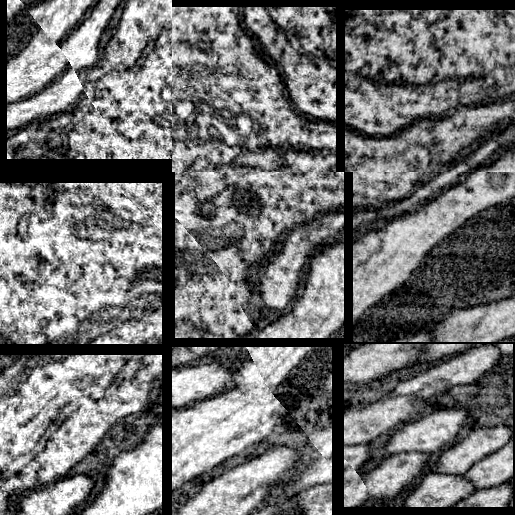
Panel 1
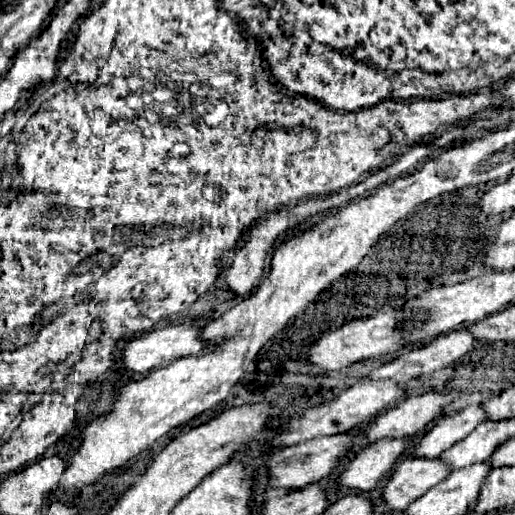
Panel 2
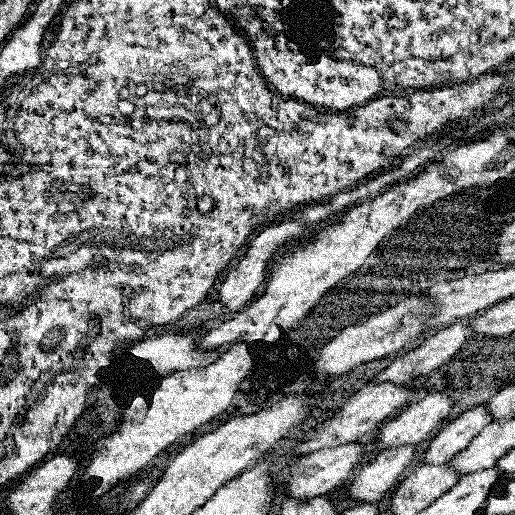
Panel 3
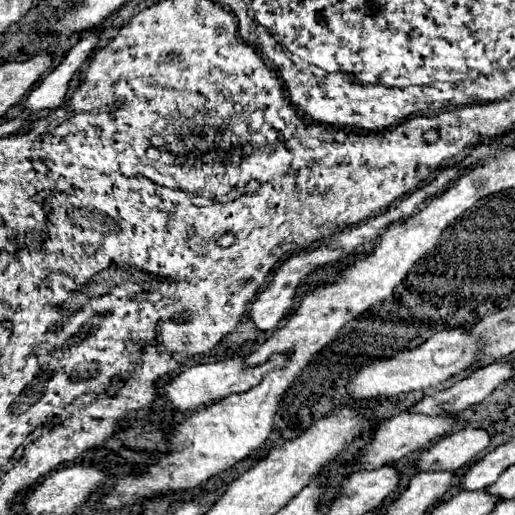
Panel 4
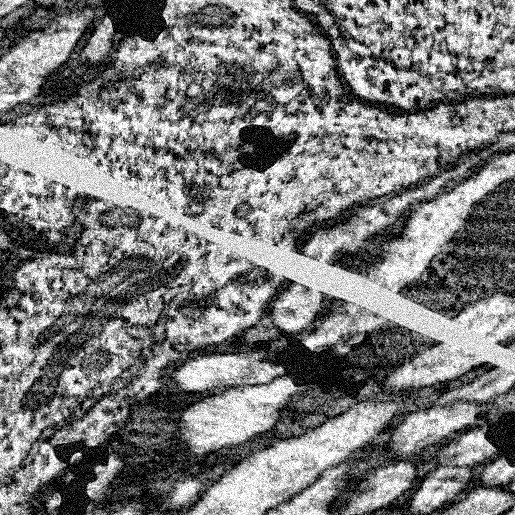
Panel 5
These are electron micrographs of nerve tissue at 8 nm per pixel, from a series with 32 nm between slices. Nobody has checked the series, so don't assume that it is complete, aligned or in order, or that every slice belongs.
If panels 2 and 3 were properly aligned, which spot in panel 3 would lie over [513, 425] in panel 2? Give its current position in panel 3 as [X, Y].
[513, 431]

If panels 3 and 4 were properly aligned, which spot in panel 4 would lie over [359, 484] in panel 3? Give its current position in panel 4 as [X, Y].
[389, 509]

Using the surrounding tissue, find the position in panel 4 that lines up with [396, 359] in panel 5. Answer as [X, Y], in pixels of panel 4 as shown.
[370, 358]

